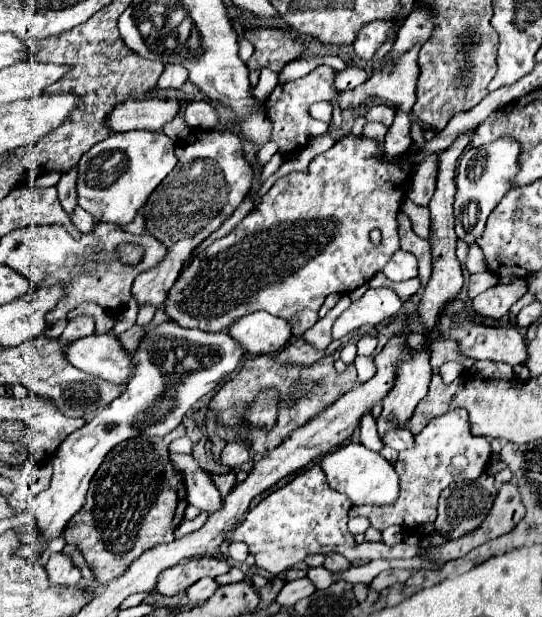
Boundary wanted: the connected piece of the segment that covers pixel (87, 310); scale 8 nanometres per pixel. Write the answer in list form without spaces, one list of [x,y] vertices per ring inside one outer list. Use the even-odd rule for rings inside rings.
[[[93,303],[79,305],[67,314],[67,319],[72,320],[83,315],[89,315],[95,319],[96,334],[107,333],[114,327],[115,320],[103,308]]]

